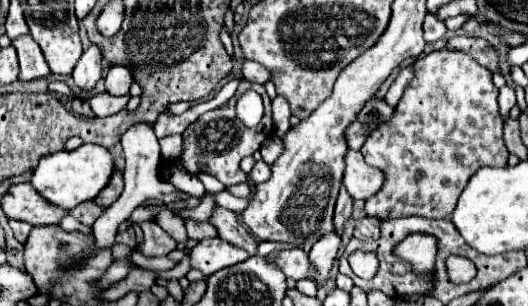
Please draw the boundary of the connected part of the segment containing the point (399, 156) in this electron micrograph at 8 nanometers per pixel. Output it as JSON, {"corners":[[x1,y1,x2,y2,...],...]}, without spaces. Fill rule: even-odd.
{"corners":[[440,48,440,50,434,50,426,56,422,56,420,60,414,62,414,78,408,82,408,86,404,88,404,94,392,114,392,122,388,122,388,126,378,126,366,140,366,144,362,146,362,154,366,158,366,162,370,166,376,166,380,168,384,174,386,174,386,182,384,182,384,188,374,194,372,198,366,200,366,212,368,216,376,216,380,220,386,220,386,218,400,218,400,216,424,216,424,218,434,218,434,220,448,220,452,216,452,210,456,206,456,198,462,194,464,186,468,184,468,178,472,178,472,174,476,174,478,168,482,166,506,166,508,164,508,150,502,142,502,118,498,114,498,88,494,86,492,82,492,72,484,66,480,66,472,56,464,54,464,52,456,52,456,50,448,50,448,48]]}

